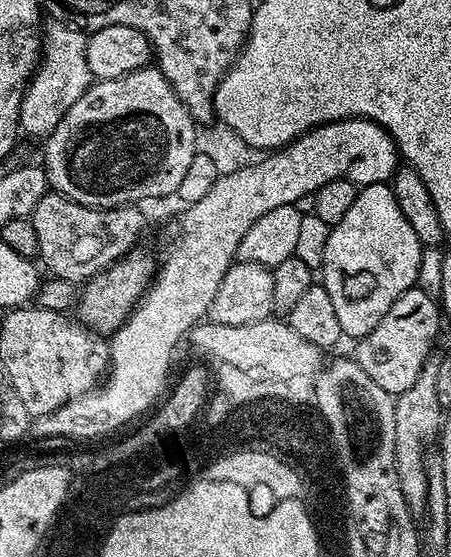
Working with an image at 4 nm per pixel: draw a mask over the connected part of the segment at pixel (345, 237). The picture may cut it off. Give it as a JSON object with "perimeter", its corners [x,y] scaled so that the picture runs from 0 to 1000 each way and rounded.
{"perimeter":[[[863,329],[851,330],[816,330],[796,336],[789,363],[780,363],[772,384],[763,384],[763,391],[754,391],[754,399],[738,404],[727,420],[727,434],[718,442],[718,463],[710,483],[710,508],[718,521],[727,521],[727,528],[736,533],[736,551],[745,555],[745,571],[754,576],[754,592],[761,605],[774,607],[778,612],[792,614],[803,605],[825,600],[825,592],[834,592],[834,585],[843,578],[843,571],[851,571],[851,564],[860,564],[860,557],[869,557],[869,549],[885,539],[902,521],[920,515],[927,508],[927,487],[931,485],[931,463],[936,461],[938,440],[931,427],[922,427],[922,413],[914,413],[905,391],[896,391],[896,377],[887,377],[887,363],[878,363],[878,348],[871,336]]]}

